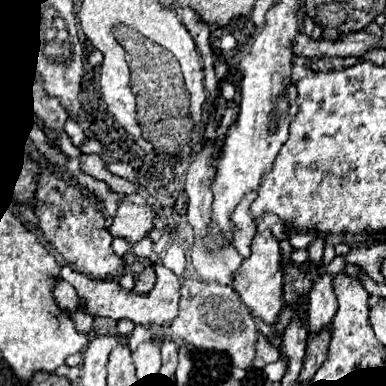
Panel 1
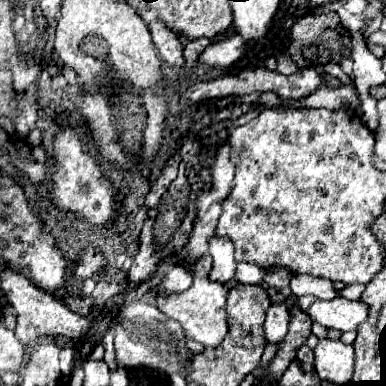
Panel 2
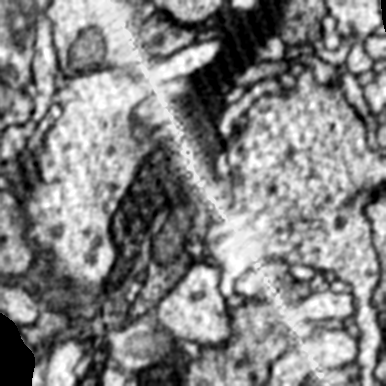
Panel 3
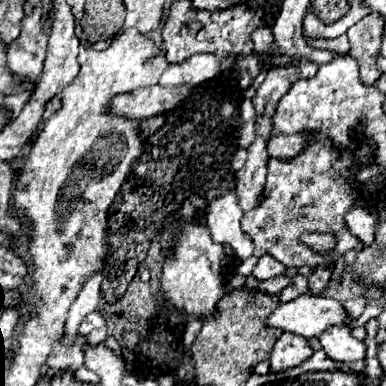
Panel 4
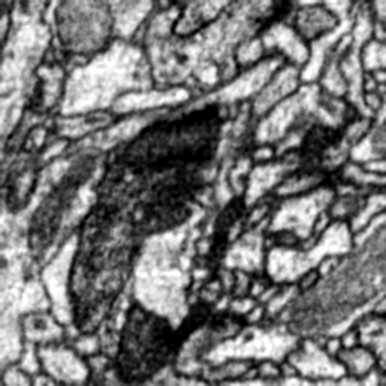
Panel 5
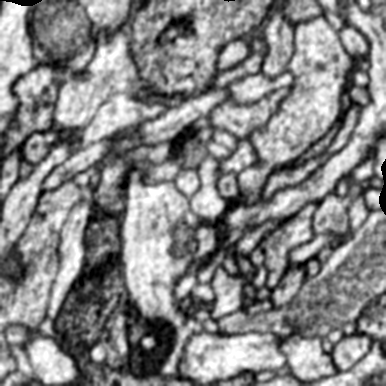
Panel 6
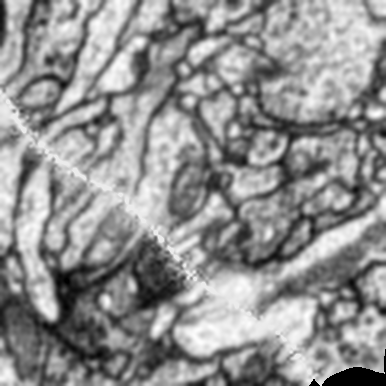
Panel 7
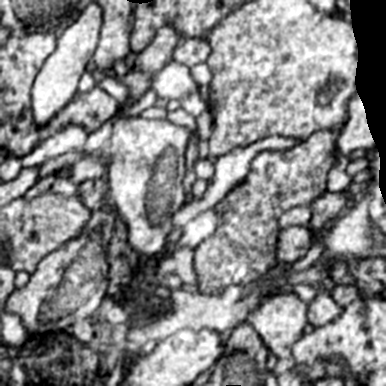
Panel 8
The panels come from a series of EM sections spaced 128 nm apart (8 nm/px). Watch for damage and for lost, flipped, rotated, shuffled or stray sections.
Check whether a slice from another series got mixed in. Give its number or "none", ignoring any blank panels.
none

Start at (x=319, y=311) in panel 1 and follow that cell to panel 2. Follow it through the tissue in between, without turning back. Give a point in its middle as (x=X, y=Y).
(x=276, y=323)

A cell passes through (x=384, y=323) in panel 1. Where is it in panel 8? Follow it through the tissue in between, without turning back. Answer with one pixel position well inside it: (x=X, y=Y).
(x=282, y=318)

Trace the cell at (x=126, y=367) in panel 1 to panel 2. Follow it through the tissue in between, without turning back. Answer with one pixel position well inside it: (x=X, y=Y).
(x=67, y=353)

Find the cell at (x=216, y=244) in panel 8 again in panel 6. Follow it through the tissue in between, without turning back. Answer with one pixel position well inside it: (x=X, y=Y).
(x=277, y=244)

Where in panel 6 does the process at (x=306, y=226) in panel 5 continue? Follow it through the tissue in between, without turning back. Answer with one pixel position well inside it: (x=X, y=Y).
(x=248, y=243)

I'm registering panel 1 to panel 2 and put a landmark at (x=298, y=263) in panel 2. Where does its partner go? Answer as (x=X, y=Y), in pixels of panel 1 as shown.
(x=341, y=222)

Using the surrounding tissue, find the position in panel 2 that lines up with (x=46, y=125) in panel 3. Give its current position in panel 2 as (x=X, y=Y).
(x=45, y=105)

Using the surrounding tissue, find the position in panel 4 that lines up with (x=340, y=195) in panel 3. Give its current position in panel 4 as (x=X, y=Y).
(x=359, y=197)

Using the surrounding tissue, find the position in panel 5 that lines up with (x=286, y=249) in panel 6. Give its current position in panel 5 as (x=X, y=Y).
(x=290, y=250)

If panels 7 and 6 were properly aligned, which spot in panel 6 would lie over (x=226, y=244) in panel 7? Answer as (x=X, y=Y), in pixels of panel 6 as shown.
(x=223, y=289)

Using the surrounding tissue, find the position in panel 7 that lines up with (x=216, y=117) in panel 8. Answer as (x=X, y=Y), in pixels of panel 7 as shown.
(x=253, y=96)

